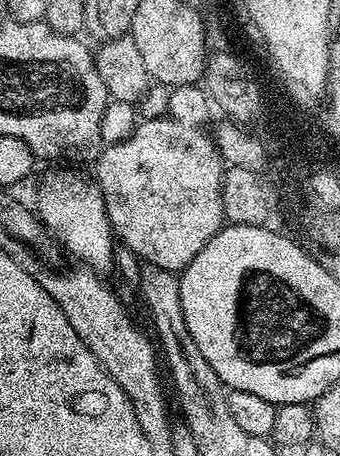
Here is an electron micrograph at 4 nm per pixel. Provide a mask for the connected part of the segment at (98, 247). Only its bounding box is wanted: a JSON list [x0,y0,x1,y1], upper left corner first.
[35,166,116,274]

